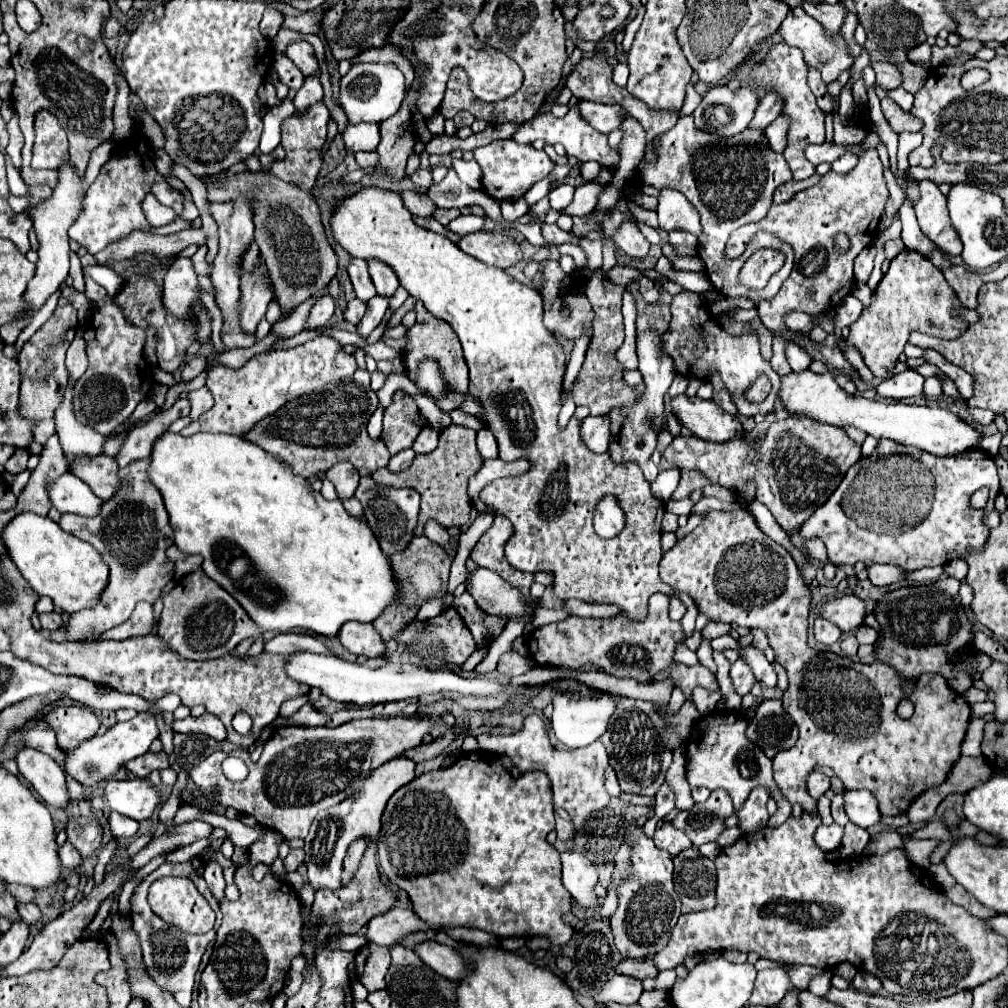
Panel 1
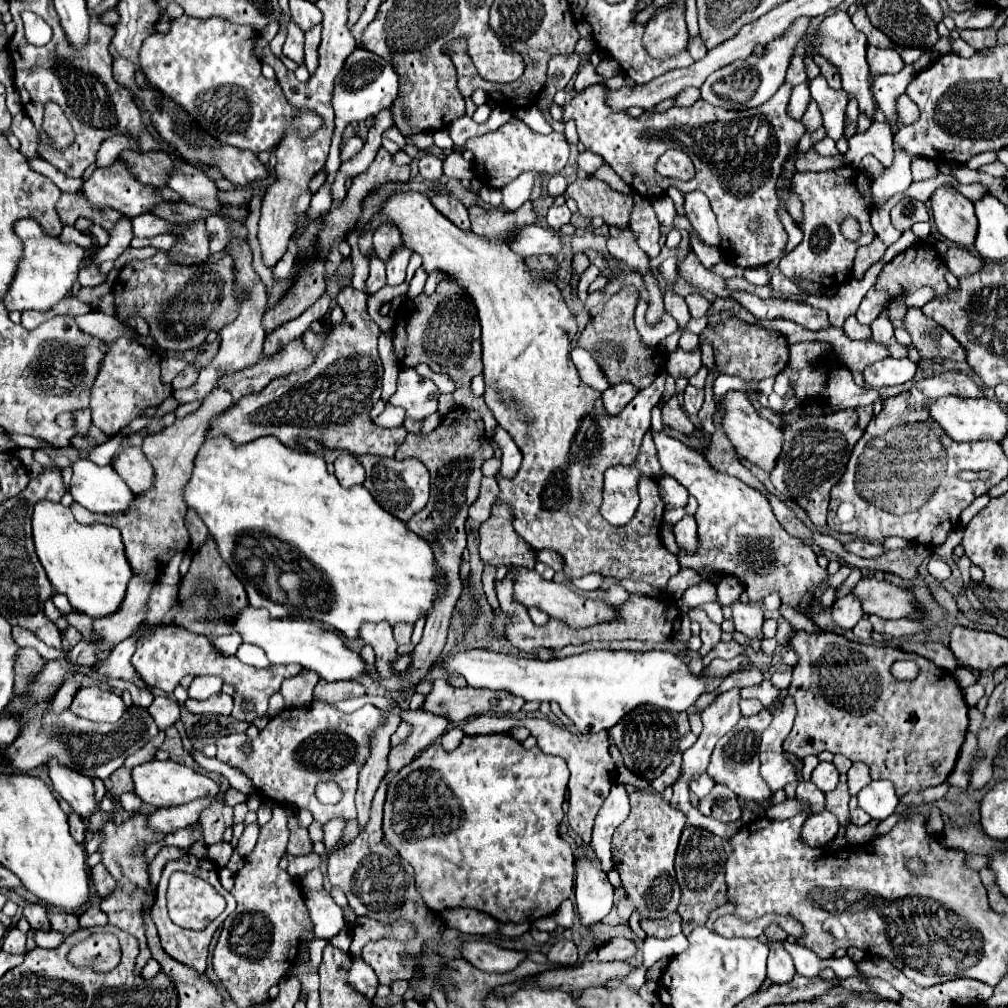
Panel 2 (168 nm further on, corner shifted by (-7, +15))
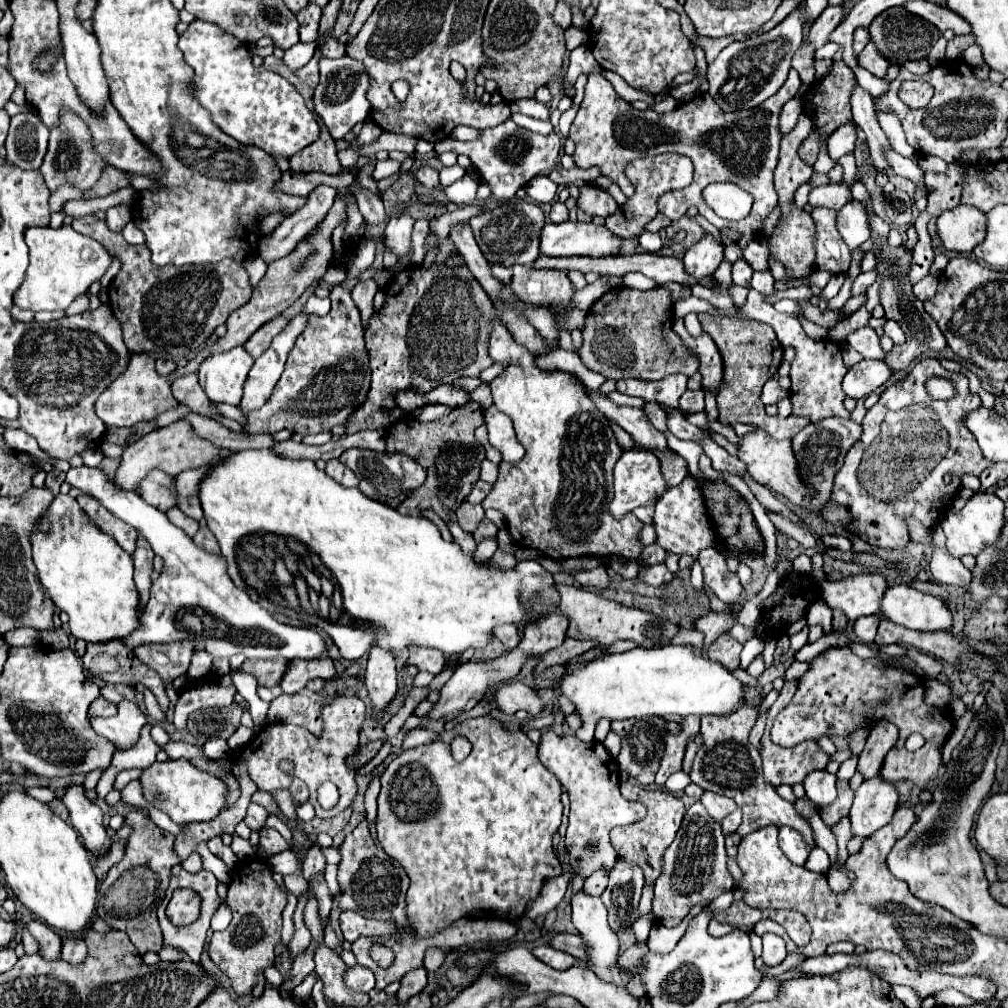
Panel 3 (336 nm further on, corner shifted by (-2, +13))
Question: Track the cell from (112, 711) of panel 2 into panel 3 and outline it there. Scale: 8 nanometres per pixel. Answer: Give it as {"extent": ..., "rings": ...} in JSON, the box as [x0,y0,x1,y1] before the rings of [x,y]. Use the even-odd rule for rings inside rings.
{"extent":[91,699,147,751],"rings":[[[125,699],[117,705],[117,713],[113,717],[93,717],[91,719],[91,727],[99,735],[115,743],[115,747],[121,751],[137,743],[141,727],[145,723],[147,723],[147,717],[141,713],[137,703],[125,701]]]}

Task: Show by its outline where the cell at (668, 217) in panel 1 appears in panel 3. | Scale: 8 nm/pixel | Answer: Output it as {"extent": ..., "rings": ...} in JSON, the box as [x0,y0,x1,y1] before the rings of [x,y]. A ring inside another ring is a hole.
{"extent":[683,233,725,279],"rings":[[[705,233],[699,241],[695,241],[687,249],[687,253],[683,257],[685,269],[695,279],[711,275],[711,273],[715,273],[715,269],[723,261],[723,251],[725,251],[723,241],[719,237],[713,237],[711,233]]]}

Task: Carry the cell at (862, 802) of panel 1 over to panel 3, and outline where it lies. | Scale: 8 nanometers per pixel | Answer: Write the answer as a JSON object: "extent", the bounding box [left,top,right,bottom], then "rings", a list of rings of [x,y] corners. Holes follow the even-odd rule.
{"extent":[849,779,899,837],"rings":[[[867,779],[855,793],[855,801],[849,813],[853,835],[869,837],[883,825],[891,821],[891,815],[897,809],[899,793],[883,779]]]}

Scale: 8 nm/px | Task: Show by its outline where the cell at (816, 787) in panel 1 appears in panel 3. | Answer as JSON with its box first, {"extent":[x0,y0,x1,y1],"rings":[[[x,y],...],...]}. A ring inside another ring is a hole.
{"extent":[803,771,837,805],"rings":[[[811,771],[805,779],[803,779],[803,787],[805,787],[805,795],[817,805],[829,805],[835,801],[837,797],[837,789],[835,789],[835,781],[837,777],[827,773],[827,771]]]}

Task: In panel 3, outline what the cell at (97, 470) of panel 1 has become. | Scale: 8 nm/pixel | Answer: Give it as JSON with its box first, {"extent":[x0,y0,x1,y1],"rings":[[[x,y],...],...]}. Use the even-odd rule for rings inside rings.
{"extent":[135,469,175,511],"rings":[[[159,469],[149,471],[147,477],[137,485],[135,493],[159,511],[167,511],[175,505],[175,483],[167,473]]]}

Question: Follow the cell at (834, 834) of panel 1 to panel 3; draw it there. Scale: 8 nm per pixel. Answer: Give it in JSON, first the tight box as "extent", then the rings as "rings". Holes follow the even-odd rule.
{"extent":[779,827,811,865],"rings":[[[781,827],[779,829],[779,843],[783,853],[789,857],[789,861],[793,861],[795,865],[805,865],[811,847],[807,845],[807,841],[803,839],[803,835],[791,827]]]}

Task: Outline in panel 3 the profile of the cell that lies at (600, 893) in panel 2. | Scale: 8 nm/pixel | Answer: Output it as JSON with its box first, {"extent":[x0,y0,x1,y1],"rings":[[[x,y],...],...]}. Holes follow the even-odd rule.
{"extent":[571,891,629,985],"rings":[[[577,891],[571,899],[571,907],[573,907],[573,925],[577,927],[579,935],[583,937],[585,945],[587,945],[587,951],[589,951],[589,957],[587,957],[587,963],[591,965],[591,969],[601,975],[603,981],[611,981],[615,985],[627,985],[629,981],[629,973],[621,975],[621,969],[617,967],[617,949],[619,949],[619,941],[613,933],[613,929],[607,925],[607,907],[605,903],[601,901],[601,897],[595,897],[595,895],[589,895],[585,891]]]}

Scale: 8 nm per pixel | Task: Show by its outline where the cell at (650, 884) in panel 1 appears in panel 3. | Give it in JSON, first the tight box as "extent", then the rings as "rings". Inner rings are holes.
{"extent":[611,783,685,885],"rings":[[[623,783],[621,785],[621,795],[629,801],[641,801],[647,805],[647,817],[641,823],[635,825],[625,825],[625,827],[615,827],[611,831],[611,845],[617,853],[617,857],[621,857],[627,865],[639,867],[645,875],[645,883],[653,885],[663,869],[663,853],[665,849],[673,843],[675,833],[681,827],[681,821],[685,817],[685,805],[679,797],[671,795],[671,793],[663,793],[663,791],[651,791],[643,785],[631,785],[631,783]]]}

